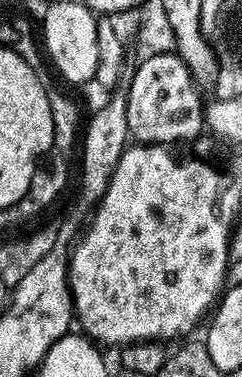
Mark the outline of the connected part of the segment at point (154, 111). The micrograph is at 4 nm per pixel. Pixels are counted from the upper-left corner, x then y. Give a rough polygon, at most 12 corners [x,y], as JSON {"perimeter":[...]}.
{"perimeter":[[177,52],[138,61],[129,136],[177,146],[204,133],[204,100]]}

